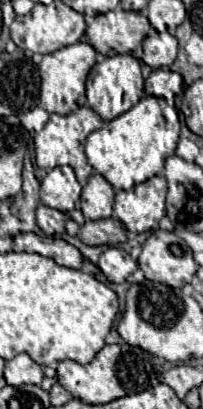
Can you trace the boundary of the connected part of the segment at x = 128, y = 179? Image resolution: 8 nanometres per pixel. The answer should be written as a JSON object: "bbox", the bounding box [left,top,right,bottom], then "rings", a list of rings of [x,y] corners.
{"bbox":[85,95,181,189],"rings":[[[148,95],[127,113],[93,131],[87,137],[85,155],[89,165],[101,173],[115,189],[129,189],[137,183],[143,183],[145,179],[161,175],[165,159],[175,153],[180,131],[181,123],[176,108],[162,104],[159,98]]]}

